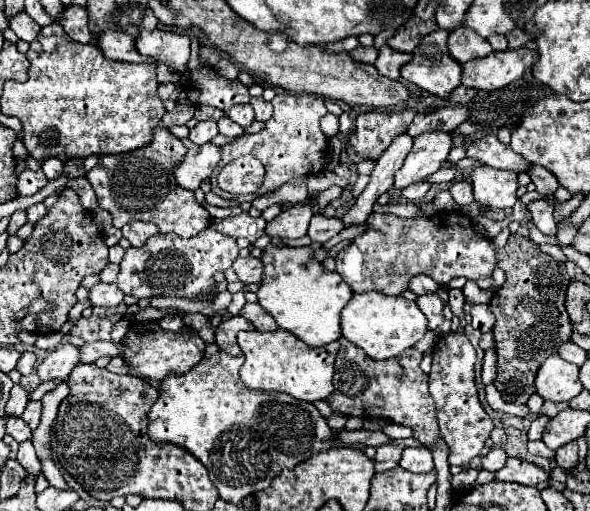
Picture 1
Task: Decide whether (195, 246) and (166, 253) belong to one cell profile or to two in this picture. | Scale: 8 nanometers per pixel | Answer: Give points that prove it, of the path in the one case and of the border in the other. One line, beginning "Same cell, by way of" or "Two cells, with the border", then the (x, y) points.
Same cell, by way of (180, 251)

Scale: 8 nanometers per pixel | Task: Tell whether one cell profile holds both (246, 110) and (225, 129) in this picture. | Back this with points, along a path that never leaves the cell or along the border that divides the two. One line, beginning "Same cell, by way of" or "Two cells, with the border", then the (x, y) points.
Two cells, with the border (226, 114), (232, 121), (235, 121), (236, 123), (238, 123), (238, 125), (241, 125), (244, 128)

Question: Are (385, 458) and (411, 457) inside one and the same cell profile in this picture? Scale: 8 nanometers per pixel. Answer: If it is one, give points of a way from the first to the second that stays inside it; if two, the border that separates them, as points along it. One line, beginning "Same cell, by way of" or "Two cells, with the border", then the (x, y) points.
Two cells, with the border (399, 466), (400, 459), (402, 458), (402, 453), (404, 452), (404, 449), (406, 449), (406, 447), (420, 448), (423, 446)

